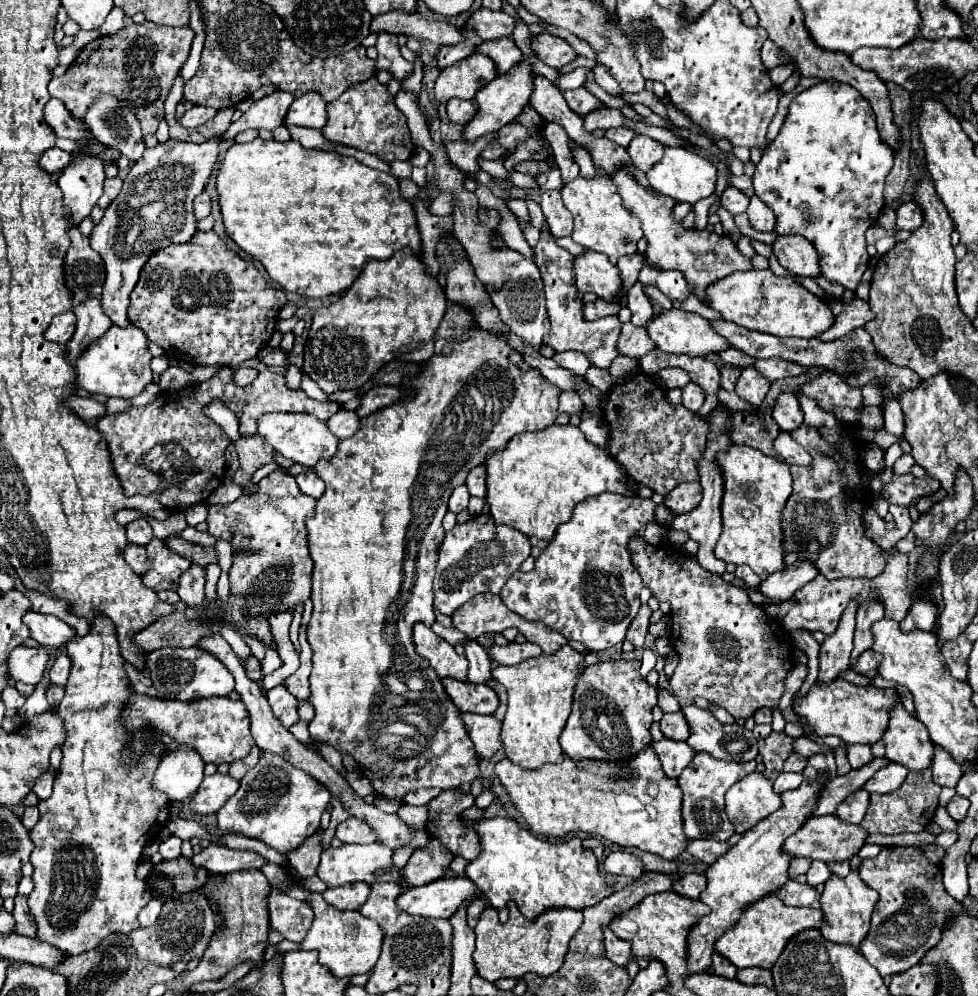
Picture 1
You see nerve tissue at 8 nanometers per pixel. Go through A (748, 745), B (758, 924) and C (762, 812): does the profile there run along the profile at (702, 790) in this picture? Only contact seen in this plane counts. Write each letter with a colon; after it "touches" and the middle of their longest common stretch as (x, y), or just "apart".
A: touches (716, 758)
B: apart
C: touches (725, 802)

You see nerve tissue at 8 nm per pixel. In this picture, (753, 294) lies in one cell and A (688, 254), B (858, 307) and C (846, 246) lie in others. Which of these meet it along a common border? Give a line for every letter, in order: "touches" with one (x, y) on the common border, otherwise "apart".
A: touches (720, 279)
B: touches (828, 328)
C: apart

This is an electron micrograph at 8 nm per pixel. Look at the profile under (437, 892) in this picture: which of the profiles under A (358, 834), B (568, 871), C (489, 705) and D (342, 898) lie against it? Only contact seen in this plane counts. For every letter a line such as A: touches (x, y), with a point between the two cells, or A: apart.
A: apart
B: touches (473, 883)
C: apart
D: apart

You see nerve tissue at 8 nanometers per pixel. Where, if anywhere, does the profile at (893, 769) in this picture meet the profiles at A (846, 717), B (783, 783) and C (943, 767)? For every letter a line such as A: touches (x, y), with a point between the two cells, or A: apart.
A: apart
B: apart
C: apart

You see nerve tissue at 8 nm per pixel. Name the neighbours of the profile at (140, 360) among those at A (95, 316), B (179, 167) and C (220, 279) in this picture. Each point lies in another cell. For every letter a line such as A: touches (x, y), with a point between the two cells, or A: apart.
A: touches (92, 342)
B: touches (121, 326)
C: touches (140, 329)

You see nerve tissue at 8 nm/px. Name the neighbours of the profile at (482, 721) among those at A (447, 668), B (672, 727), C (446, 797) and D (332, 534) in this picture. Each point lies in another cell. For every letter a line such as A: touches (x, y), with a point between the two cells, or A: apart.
A: apart
B: apart
C: apart
D: touches (467, 733)

